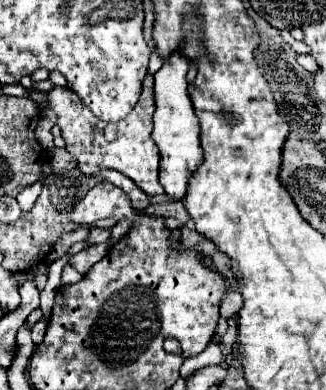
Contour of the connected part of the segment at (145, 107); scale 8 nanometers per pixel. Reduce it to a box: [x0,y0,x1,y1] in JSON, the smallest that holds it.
[48,76,164,196]

